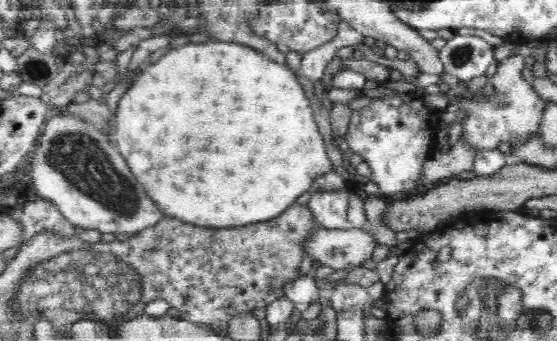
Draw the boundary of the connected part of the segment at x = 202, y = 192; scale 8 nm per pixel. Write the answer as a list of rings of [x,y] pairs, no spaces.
[[[210,40],[202,42],[202,44],[190,43],[186,46],[178,46],[144,70],[140,70],[128,90],[121,96],[114,114],[116,147],[126,159],[127,166],[134,172],[135,180],[144,186],[148,196],[156,202],[156,206],[162,212],[166,212],[166,216],[180,219],[182,222],[196,227],[206,227],[212,230],[264,223],[270,218],[274,219],[281,215],[288,206],[292,207],[294,203],[307,197],[313,188],[314,180],[322,174],[332,172],[333,168],[332,162],[326,155],[324,139],[314,122],[312,104],[296,78],[287,65],[278,64],[242,44]]]

